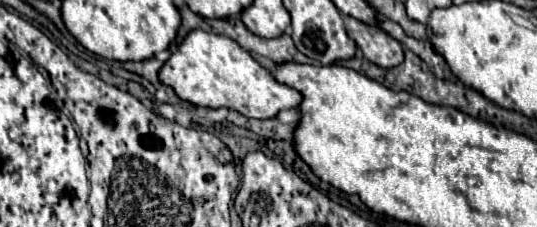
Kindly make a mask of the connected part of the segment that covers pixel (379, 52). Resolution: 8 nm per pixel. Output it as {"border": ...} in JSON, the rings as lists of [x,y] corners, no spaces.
{"border":[[[345,16],[345,30],[351,40],[355,40],[357,48],[361,48],[363,56],[377,64],[379,68],[395,68],[403,62],[403,48],[401,42],[391,38],[379,26],[365,24],[351,16]]]}

